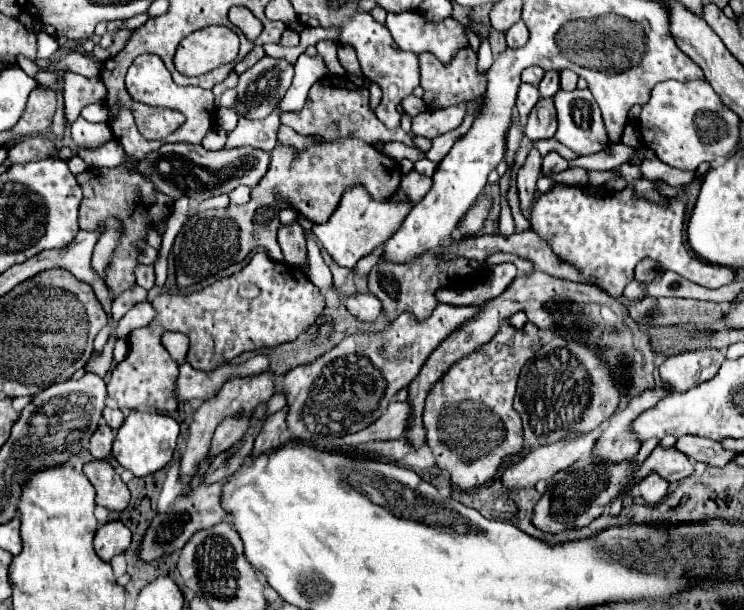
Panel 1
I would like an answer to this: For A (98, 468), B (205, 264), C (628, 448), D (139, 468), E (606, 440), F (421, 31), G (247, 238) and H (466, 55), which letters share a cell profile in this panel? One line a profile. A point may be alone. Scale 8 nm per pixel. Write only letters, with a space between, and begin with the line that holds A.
A
B G
C E
D
F
H

